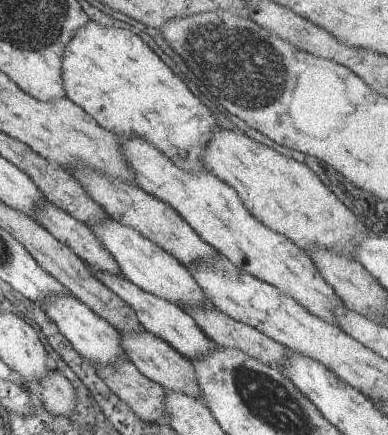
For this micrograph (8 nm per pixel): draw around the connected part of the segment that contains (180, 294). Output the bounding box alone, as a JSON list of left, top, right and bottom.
[91,216,215,308]

